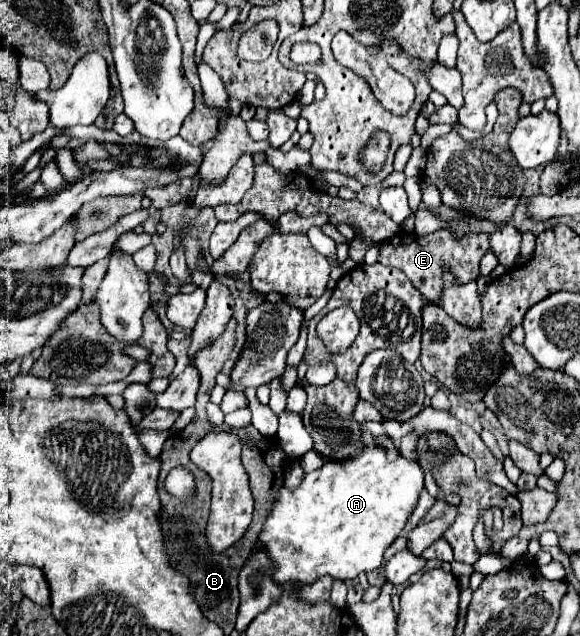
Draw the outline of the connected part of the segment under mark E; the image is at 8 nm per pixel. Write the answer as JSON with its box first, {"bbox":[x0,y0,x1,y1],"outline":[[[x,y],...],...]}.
{"bbox":[374,230,488,304],"outline":[[[400,230],[398,234],[394,234],[394,238],[390,238],[390,242],[382,242],[382,244],[374,244],[378,246],[380,254],[378,260],[382,264],[388,266],[398,266],[414,284],[414,288],[426,298],[426,302],[430,304],[442,304],[442,274],[444,268],[450,268],[450,272],[456,276],[458,282],[470,282],[478,278],[478,266],[482,256],[488,250],[488,234],[480,232],[480,234],[470,234],[468,238],[456,240],[450,232],[440,230],[428,236],[418,236],[416,232],[406,232]]]}

